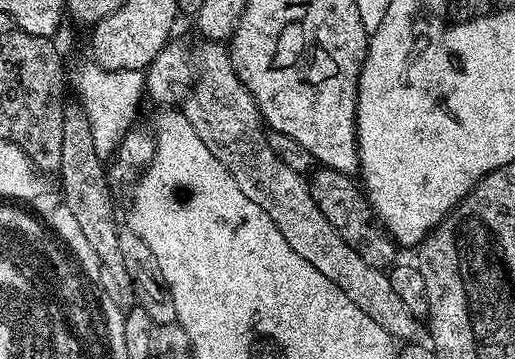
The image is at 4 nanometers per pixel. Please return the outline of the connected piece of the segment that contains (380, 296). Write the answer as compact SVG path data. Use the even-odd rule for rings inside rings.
M215 40L200 42L196 52L194 48L194 68L198 75L191 85L190 95L183 101L182 119L198 138L202 138L202 142L206 142L206 150L226 166L234 182L238 182L238 190L242 190L242 194L246 194L246 198L250 198L250 202L254 202L254 206L261 208L270 222L278 226L282 238L290 242L290 250L294 250L298 258L306 258L318 274L326 274L326 278L330 278L330 282L334 282L334 286L338 286L358 310L370 314L370 318L374 318L374 322L397 341L415 341L419 337L416 335L420 332L421 321L402 306L398 294L394 294L394 286L390 286L388 272L366 266L366 262L342 242L338 230L334 230L334 226L326 222L322 210L318 210L309 181L301 173L290 170L290 166L270 150L264 118L250 90L246 90L238 78L229 49Z

